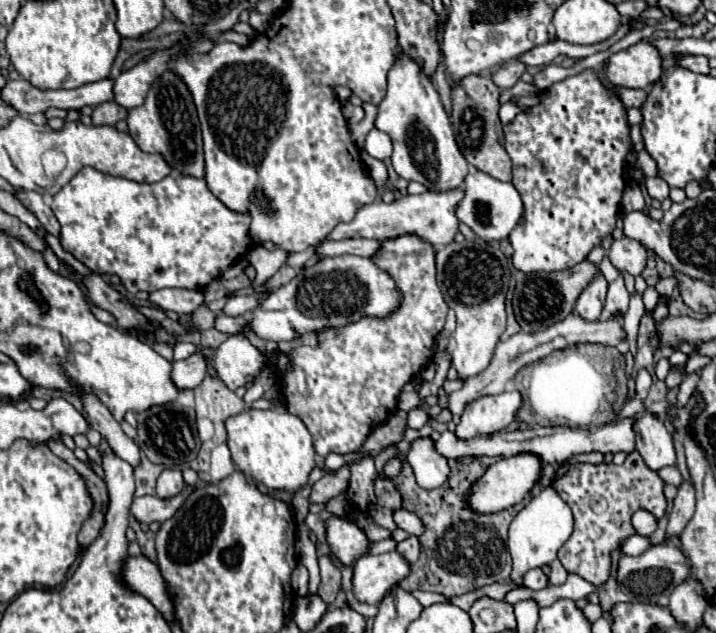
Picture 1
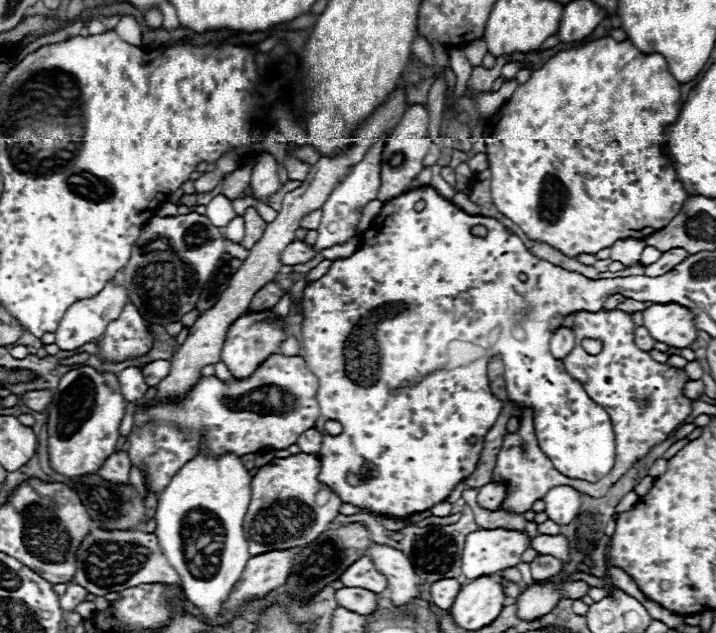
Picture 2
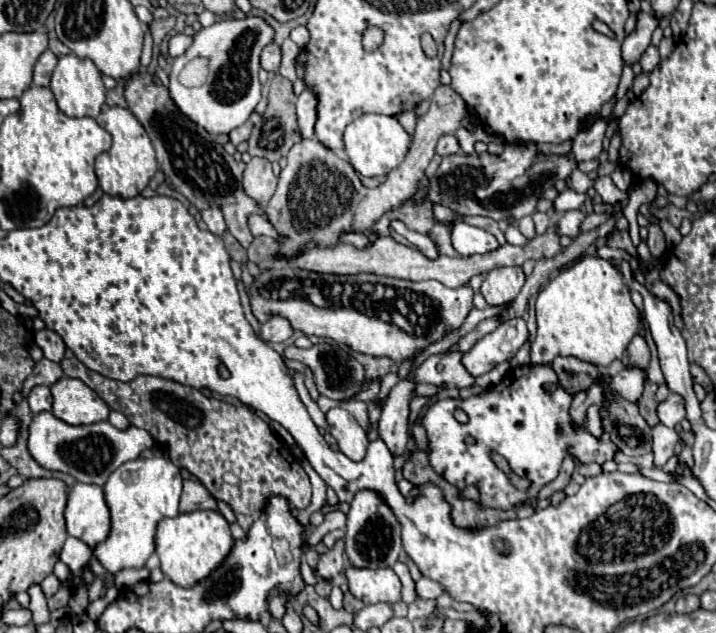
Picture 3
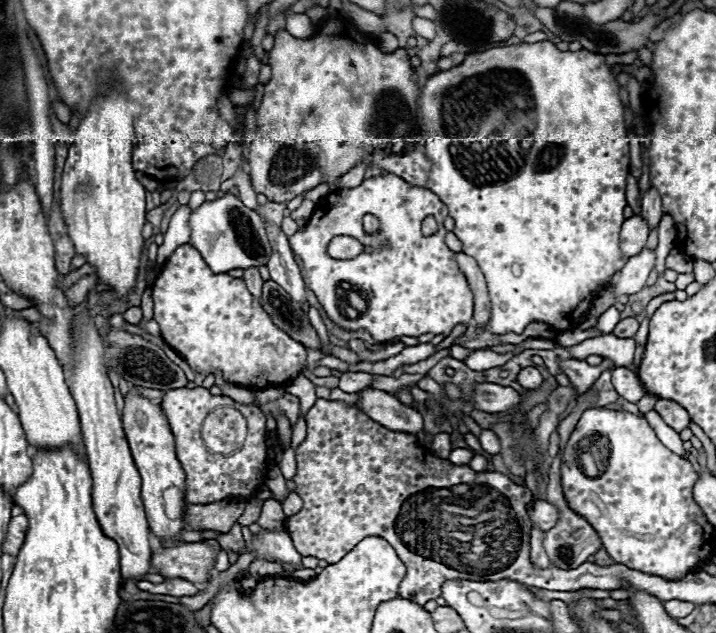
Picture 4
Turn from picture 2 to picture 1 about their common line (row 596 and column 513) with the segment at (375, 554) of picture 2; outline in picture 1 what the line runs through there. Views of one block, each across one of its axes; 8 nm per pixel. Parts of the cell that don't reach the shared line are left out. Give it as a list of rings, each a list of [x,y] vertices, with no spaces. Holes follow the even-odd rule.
[[[518,390],[478,398],[464,408],[454,434],[460,440],[472,440],[480,434],[502,432],[514,420],[520,406],[522,396]]]

